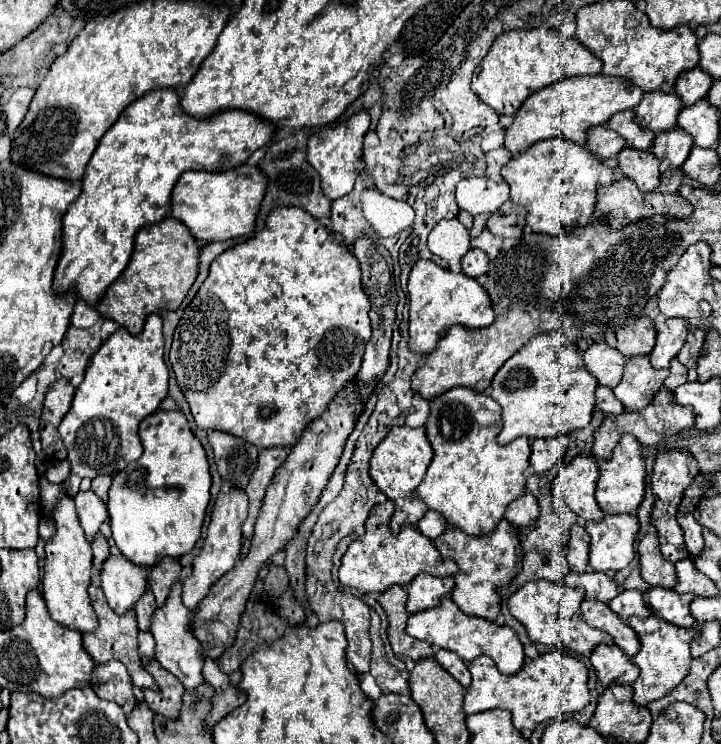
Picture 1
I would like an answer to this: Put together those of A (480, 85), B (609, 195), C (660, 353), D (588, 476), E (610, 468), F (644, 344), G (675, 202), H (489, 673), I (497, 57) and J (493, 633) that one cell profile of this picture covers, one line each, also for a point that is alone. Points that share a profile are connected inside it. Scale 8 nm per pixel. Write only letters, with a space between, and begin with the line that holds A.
A I
B G
C
D
E
F
H
J

